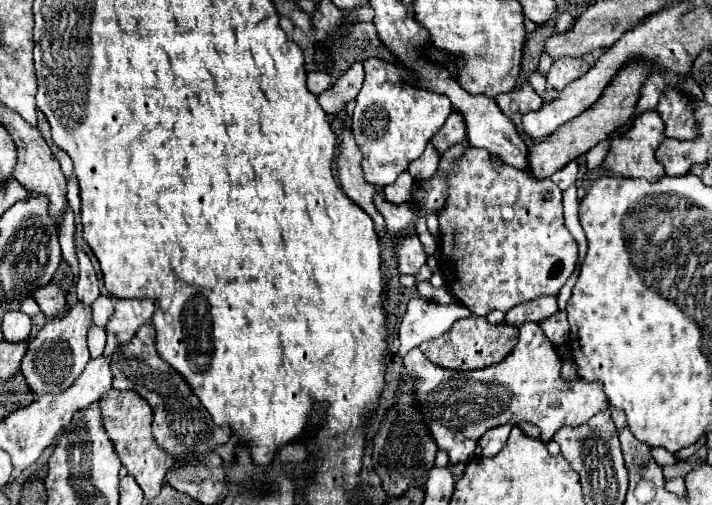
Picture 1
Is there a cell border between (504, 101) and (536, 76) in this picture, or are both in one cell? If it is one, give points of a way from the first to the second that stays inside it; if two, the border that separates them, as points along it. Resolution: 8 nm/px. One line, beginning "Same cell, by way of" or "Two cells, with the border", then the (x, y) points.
Two cells, with the border (527, 82), (529, 82), (529, 85), (533, 88), (533, 91), (535, 91), (535, 93), (539, 95), (544, 104)

